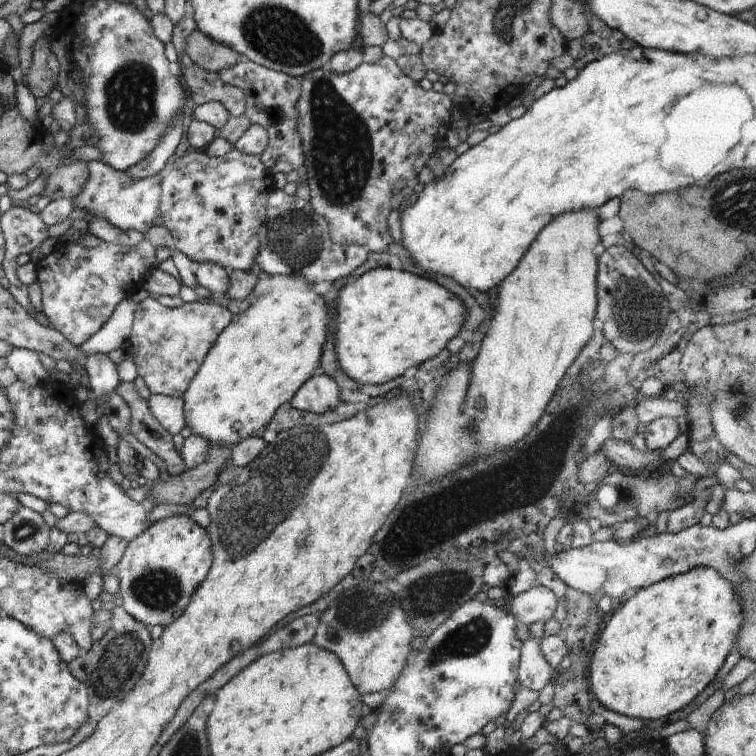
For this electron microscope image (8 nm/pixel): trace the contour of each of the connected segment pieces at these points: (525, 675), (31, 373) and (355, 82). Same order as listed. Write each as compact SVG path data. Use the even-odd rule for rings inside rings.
M532 636L522 643L517 678L524 688L536 692L540 692L544 686L550 684L554 673L551 664L548 664L541 653L540 643L540 638Z
M12 348L6 360L7 366L16 374L18 380L30 386L50 380L50 374L42 365L37 352Z
M384 55L376 64L362 63L358 68L346 74L337 75L328 68L318 69L309 72L306 76L300 77L301 91L299 99L297 100L297 131L301 136L301 145L304 155L304 166L306 167L305 180L310 187L310 199L309 203L312 205L312 210L318 215L324 218L328 223L329 239L339 245L357 244L366 247L372 253L384 253L388 248L388 244L392 244L392 236L388 233L388 216L392 210L401 210L408 206L408 203L412 201L414 195L419 190L418 175L426 161L437 150L440 150L446 145L446 136L448 131L452 128L452 122L450 117L454 104L452 95L447 95L444 92L436 92L430 89L429 91L420 87L413 78L406 76L396 61L393 58ZM398 178L404 178L406 180L406 186L397 195L392 196L392 184L398 180Z

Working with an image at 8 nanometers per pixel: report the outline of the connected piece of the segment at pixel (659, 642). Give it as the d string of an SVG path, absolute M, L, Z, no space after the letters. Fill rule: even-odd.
M710 567L687 570L685 573L665 578L660 582L638 590L617 612L614 612L612 618L606 624L603 624L601 630L598 632L600 638L598 638L596 650L592 654L592 664L589 668L588 682L590 692L594 692L594 696L600 704L608 708L608 710L618 712L618 714L624 714L624 716L630 716L630 718L639 718L641 721L658 720L658 718L671 719L674 713L679 716L679 711L683 713L685 707L691 708L691 702L715 679L718 670L724 664L724 660L726 660L726 657L735 648L737 634L743 625L741 604L736 598L737 596L735 595L731 582L727 581Z

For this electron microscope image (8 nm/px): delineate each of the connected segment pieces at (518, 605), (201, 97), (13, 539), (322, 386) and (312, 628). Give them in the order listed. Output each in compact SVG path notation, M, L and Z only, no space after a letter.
M534 584L529 590L513 596L510 612L527 626L533 622L546 623L554 616L558 603L557 596L549 588Z
M192 63L192 66L181 66L184 82L196 106L216 101L221 102L232 117L245 112L245 92L234 85L226 84L219 77L219 73L208 72L196 63Z
M21 505L18 512L3 525L5 534L2 534L1 541L16 554L32 556L33 554L40 554L40 552L45 550L49 541L49 530L51 528L48 527L48 524L39 512Z
M326 374L310 377L288 403L294 409L326 414L342 404L338 383Z
M320 614L306 615L304 618L296 618L290 624L278 628L270 638L262 640L260 654L265 655L274 651L294 648L309 642L313 642Z

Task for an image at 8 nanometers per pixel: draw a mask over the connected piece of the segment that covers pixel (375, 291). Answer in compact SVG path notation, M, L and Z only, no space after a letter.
M388 267L372 269L371 271L365 272L362 276L359 276L357 280L354 280L354 282L348 283L342 287L338 296L337 307L336 310L338 310L338 316L336 316L336 322L338 322L338 328L336 332L335 353L337 354L339 365L352 380L355 380L360 384L369 385L387 383L388 381L401 377L410 367L420 366L420 364L426 362L426 360L438 356L444 348L447 348L448 343L458 333L465 330L463 326L466 316L468 316L468 311L462 302L462 299L442 285L436 283L436 281L421 277L414 273L409 273L408 271L396 270Z

